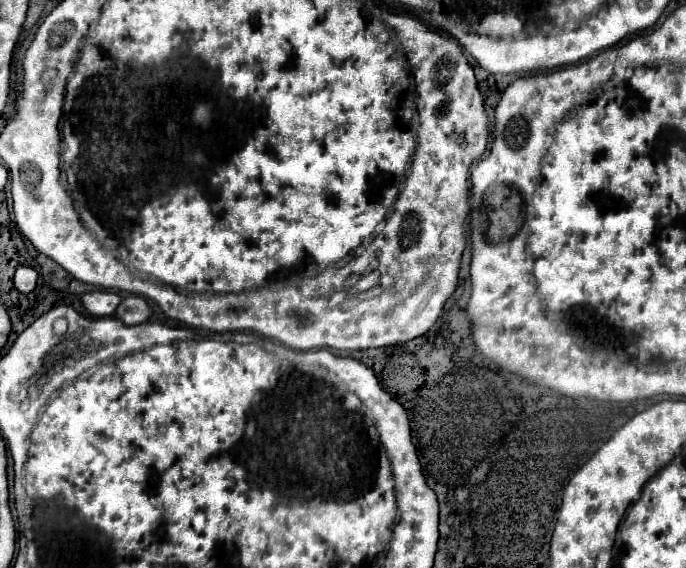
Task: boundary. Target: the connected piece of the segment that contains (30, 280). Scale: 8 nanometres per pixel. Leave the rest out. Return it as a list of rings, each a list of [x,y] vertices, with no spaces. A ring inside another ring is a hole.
[[[18,266],[16,268],[16,274],[14,274],[14,286],[20,290],[20,292],[32,292],[36,288],[36,280],[38,280],[38,274],[36,270],[28,268],[28,266]]]

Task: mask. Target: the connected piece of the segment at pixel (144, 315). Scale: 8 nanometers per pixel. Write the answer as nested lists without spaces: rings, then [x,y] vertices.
[[[126,296],[116,308],[116,318],[120,318],[124,324],[140,324],[150,318],[150,306],[142,296]]]

